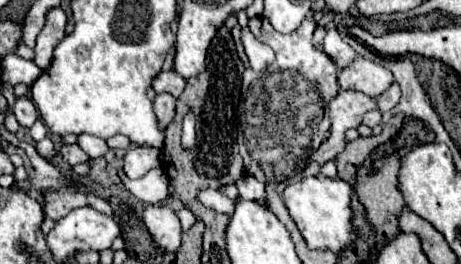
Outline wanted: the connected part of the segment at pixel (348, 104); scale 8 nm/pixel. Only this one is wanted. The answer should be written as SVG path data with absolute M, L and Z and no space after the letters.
M343 90L329 102L331 120L331 135L325 140L319 150L313 152L313 160L319 164L325 164L329 160L335 160L335 156L347 146L345 132L349 128L357 128L363 120L363 114L369 110L377 110L377 102L371 96L365 96L363 92Z

